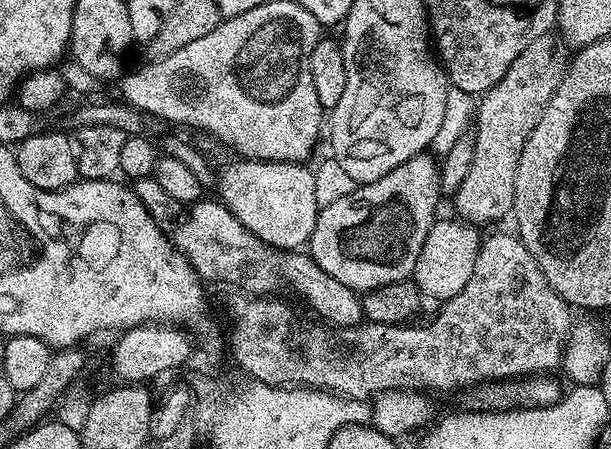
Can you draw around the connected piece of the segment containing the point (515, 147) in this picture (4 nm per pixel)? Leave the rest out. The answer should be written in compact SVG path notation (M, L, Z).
M556 34L540 35L511 61L503 78L480 96L475 110L475 157L467 177L455 193L456 214L466 223L482 225L508 216L515 201L515 173L519 169L519 157L531 129L539 125L543 109L551 101L555 89L565 76L567 55L561 52L563 43Z

